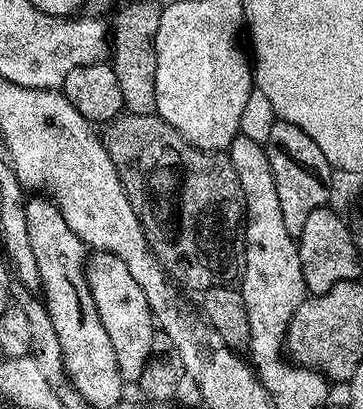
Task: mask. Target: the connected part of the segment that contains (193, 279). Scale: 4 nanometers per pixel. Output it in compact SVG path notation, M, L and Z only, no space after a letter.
M125 114L113 119L103 128L102 138L110 161L114 161L126 197L142 225L146 241L169 276L181 288L189 287L197 293L235 284L244 265L246 201L242 181L238 181L238 173L234 173L234 165L227 154L203 151L190 145L158 114Z

